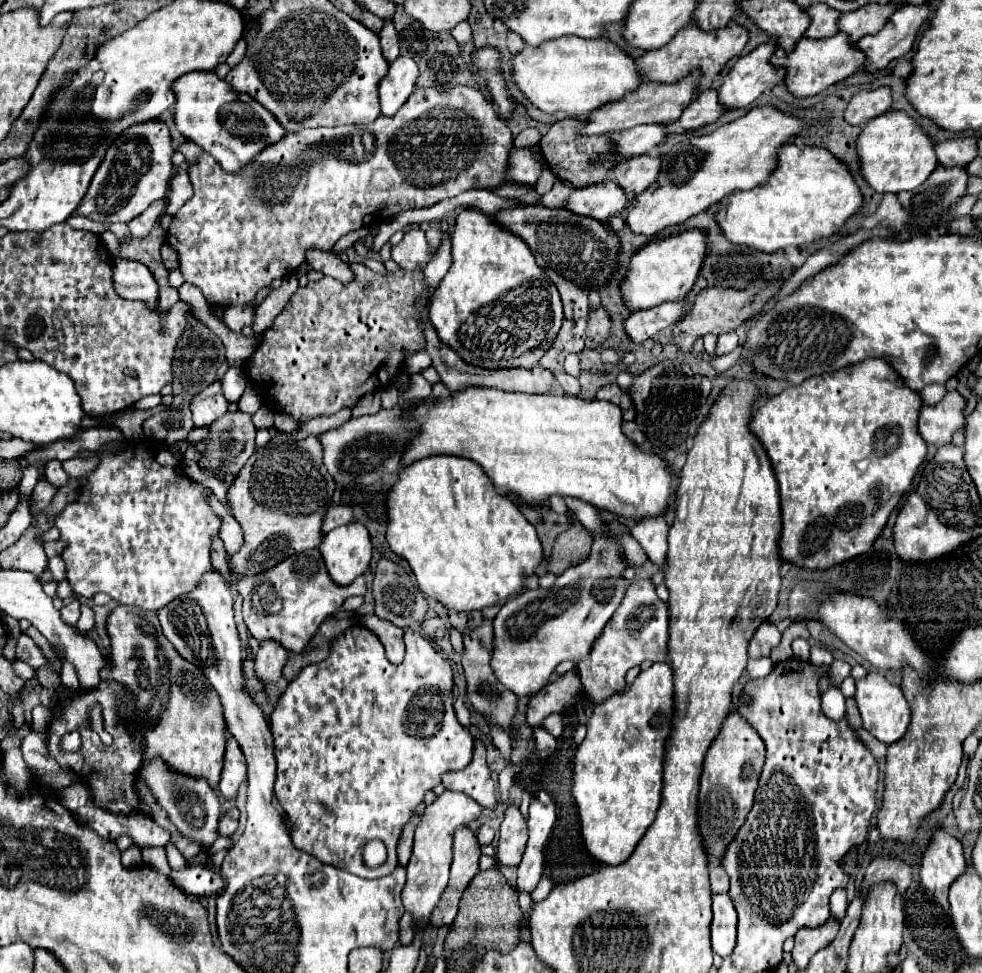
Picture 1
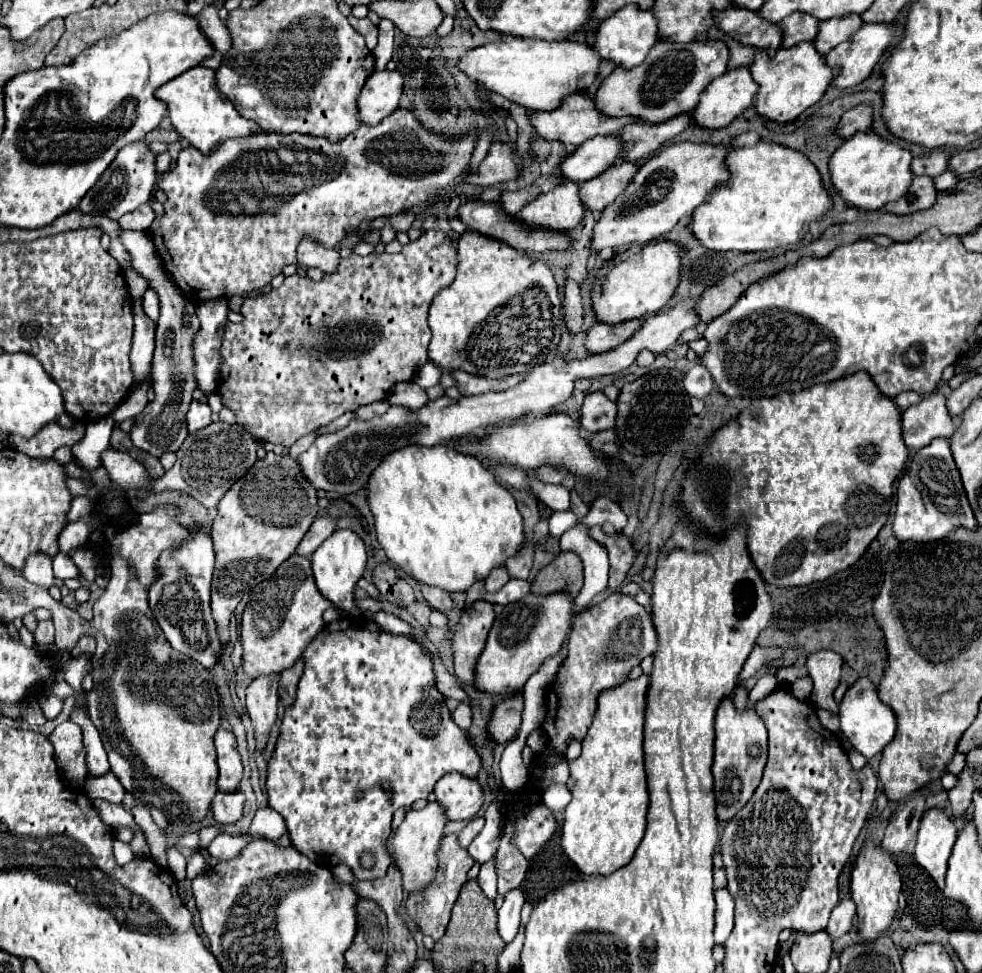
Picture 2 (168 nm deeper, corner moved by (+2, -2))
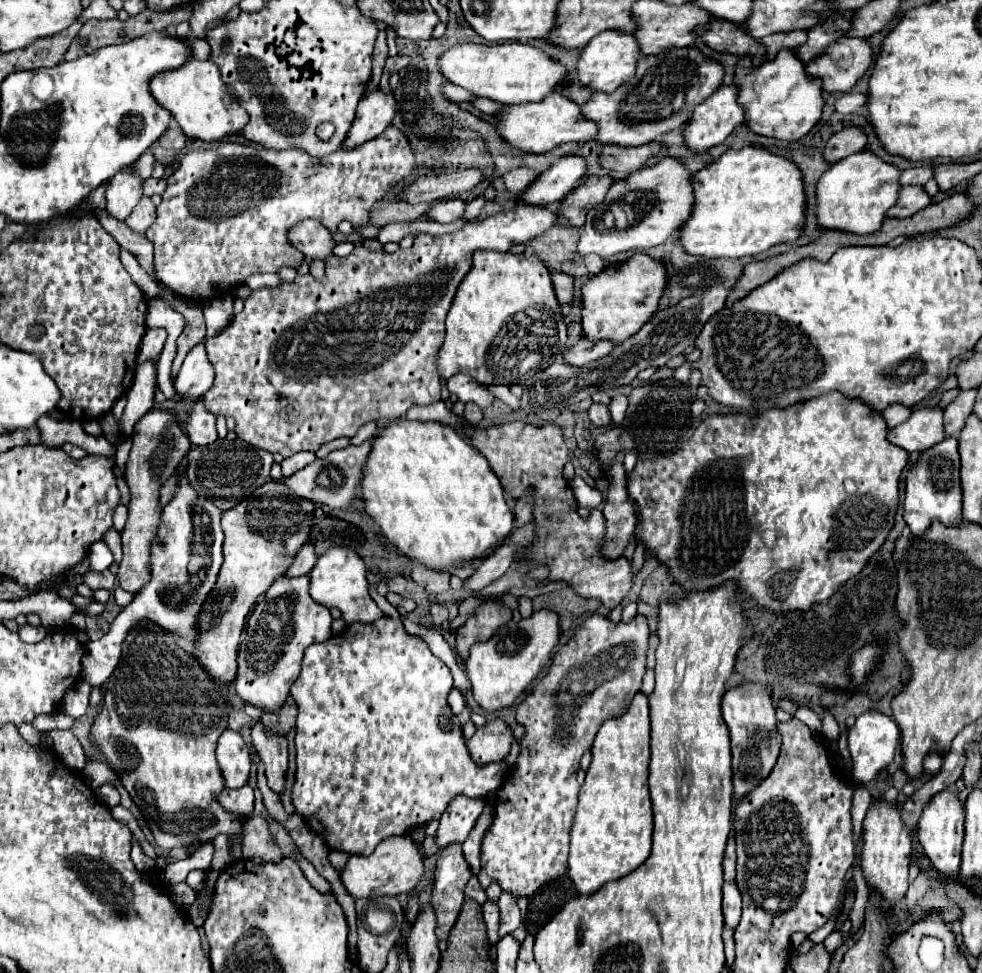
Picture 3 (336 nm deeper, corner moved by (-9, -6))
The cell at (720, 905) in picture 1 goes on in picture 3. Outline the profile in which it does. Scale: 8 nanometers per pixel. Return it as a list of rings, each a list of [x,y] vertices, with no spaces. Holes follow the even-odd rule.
[[[726,883],[724,885],[724,901],[722,901],[722,911],[724,911],[724,923],[728,929],[736,929],[742,917],[742,899],[736,883]]]

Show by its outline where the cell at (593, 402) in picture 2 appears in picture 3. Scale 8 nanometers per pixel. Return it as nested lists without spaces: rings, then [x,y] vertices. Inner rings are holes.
[[[594,403],[594,405],[588,409],[588,415],[590,415],[590,421],[592,421],[596,427],[608,427],[608,425],[612,423],[610,409],[608,409],[608,405],[604,405],[604,403]]]

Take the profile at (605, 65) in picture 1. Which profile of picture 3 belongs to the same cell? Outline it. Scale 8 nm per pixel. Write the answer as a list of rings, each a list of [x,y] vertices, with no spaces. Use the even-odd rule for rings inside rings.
[[[502,43],[502,45],[458,45],[448,49],[440,57],[440,71],[444,77],[472,91],[478,97],[514,105],[514,103],[538,103],[550,95],[568,75],[566,65],[546,55],[542,49],[524,43]]]

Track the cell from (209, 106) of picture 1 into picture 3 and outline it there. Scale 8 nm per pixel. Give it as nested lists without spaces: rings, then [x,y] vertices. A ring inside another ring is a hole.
[[[190,59],[176,71],[160,73],[150,81],[150,91],[154,99],[172,113],[176,123],[190,139],[200,139],[206,143],[224,141],[230,135],[238,135],[248,123],[248,113],[230,93],[230,87],[222,81],[220,71],[212,61]]]

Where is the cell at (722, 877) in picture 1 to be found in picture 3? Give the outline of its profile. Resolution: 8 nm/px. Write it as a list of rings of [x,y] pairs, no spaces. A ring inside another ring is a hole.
[[[730,837],[724,853],[724,881],[734,883],[734,871],[736,871],[736,851],[734,851],[734,837]]]

